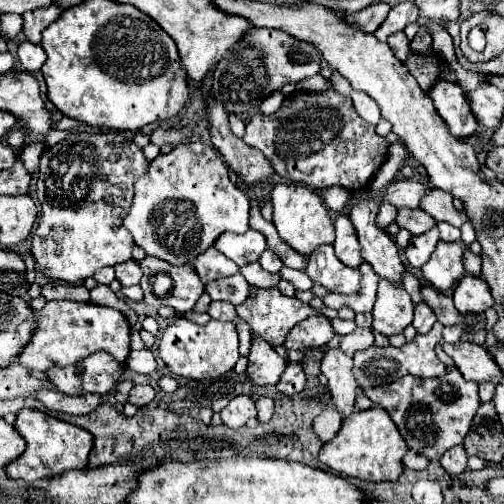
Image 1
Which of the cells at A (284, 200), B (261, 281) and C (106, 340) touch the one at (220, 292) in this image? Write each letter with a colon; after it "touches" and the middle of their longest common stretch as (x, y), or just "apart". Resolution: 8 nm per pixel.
A: apart
B: touches (244, 279)
C: apart

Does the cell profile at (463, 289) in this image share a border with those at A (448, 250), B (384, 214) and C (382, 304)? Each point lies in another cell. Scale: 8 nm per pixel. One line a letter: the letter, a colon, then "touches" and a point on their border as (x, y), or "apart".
A: touches (458, 280)
B: apart
C: apart

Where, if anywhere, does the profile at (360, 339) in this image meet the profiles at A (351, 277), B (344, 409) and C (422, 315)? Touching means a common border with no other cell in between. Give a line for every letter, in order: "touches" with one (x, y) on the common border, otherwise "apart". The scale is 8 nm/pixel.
A: apart
B: touches (343, 352)
C: apart

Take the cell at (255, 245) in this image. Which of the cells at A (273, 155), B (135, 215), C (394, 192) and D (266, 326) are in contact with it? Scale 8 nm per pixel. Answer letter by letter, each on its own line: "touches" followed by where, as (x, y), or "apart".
A: apart
B: touches (229, 232)
C: apart
D: apart

